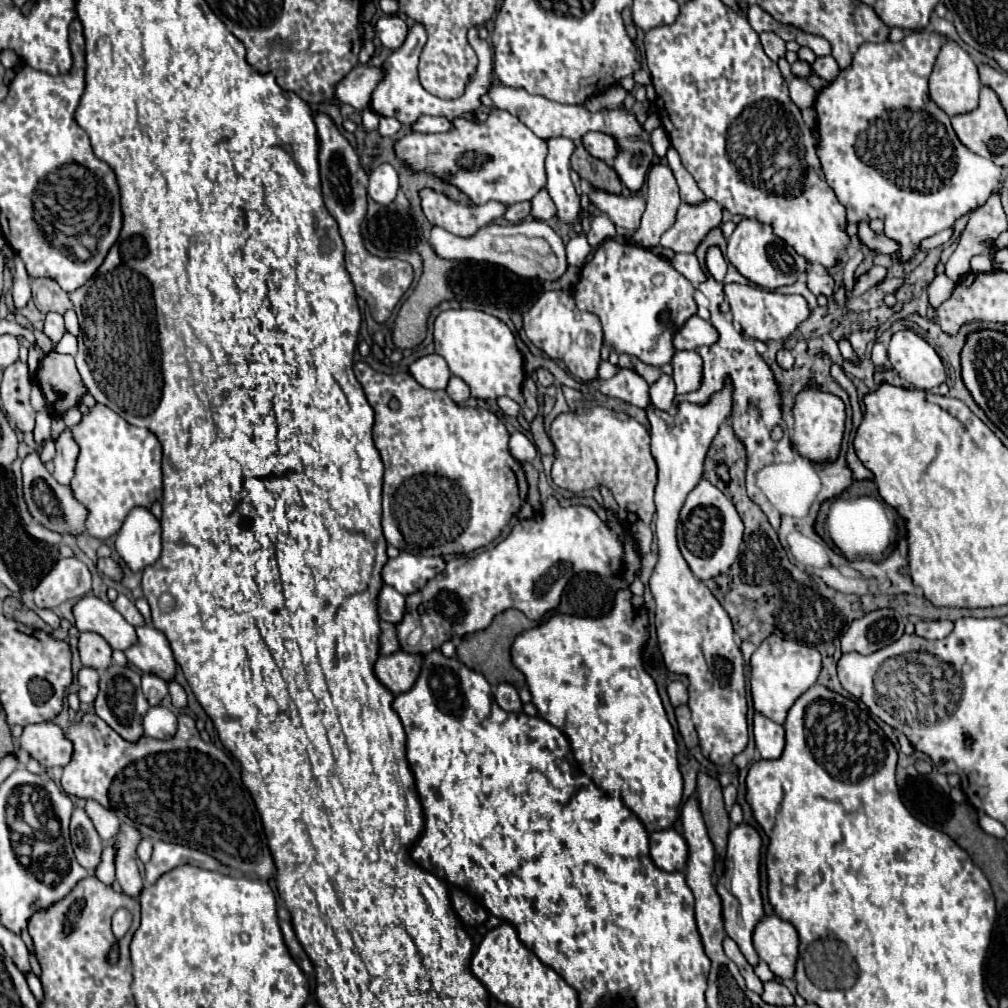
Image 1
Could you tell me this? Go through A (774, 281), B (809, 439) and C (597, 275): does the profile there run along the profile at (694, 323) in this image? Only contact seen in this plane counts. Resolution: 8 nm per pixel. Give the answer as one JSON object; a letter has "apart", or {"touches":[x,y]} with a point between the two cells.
{"A":"apart","B":"apart","C":{"touches":[677,330]}}

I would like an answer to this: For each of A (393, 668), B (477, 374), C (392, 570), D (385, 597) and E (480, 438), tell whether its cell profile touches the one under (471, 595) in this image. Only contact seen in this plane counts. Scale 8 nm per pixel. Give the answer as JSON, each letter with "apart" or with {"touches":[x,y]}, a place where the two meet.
{"A":{"touches":[410,652]},"B":"apart","C":{"touches":[427,581]},"D":{"touches":[404,611]},"E":{"touches":[479,549]}}

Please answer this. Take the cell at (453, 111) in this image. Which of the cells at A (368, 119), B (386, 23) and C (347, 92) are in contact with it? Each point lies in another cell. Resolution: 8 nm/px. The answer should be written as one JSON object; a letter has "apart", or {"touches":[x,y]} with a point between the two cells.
{"A":{"touches":[375,111]},"B":{"touches":[403,41]},"C":{"touches":[376,86]}}

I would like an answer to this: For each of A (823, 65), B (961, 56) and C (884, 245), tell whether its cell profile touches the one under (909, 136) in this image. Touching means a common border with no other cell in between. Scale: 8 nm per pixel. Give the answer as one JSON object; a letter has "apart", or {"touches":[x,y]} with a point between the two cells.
{"A":{"touches":[835,77]},"B":{"touches":[928,84]},"C":{"touches":[893,240]}}

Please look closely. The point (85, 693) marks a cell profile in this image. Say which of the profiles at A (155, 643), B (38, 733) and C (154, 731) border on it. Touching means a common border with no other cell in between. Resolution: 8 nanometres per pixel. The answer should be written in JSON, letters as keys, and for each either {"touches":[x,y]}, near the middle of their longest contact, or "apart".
{"A":"apart","B":"apart","C":"apart"}

